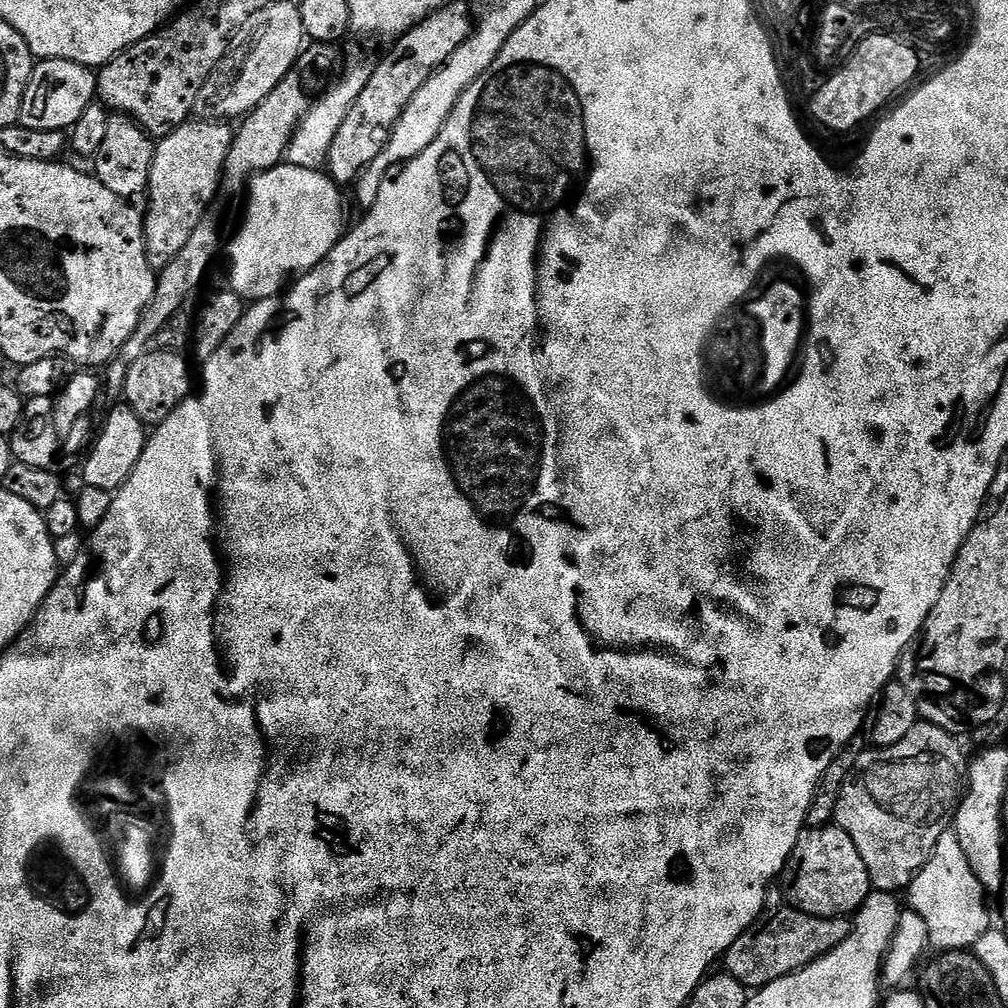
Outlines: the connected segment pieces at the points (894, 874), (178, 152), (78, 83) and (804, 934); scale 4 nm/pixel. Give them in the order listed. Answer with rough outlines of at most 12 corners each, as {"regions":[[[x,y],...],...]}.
{"regions":[[[917,722],[858,758],[835,827],[872,887],[907,889],[964,798],[969,757]],[[189,118],[159,137],[144,212],[165,268],[221,191],[234,135]],[[40,60],[18,123],[70,130],[98,76],[73,60]],[[780,902],[729,946],[723,971],[764,988],[834,950],[843,916]]]}

